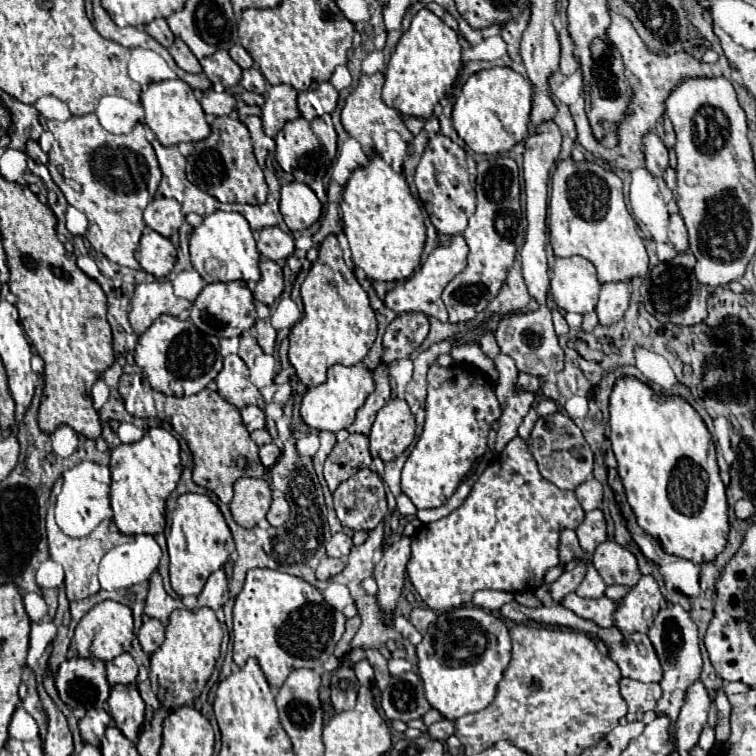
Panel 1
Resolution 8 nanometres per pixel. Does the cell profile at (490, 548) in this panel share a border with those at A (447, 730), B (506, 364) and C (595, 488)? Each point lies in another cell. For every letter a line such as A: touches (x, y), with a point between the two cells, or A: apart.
A: apart
B: touches (505, 445)
C: touches (578, 501)

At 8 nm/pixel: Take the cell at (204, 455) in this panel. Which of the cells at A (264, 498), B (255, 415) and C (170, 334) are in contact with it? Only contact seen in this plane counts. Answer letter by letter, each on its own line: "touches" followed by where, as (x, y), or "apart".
A: touches (239, 478)
B: touches (242, 421)
C: touches (152, 387)

